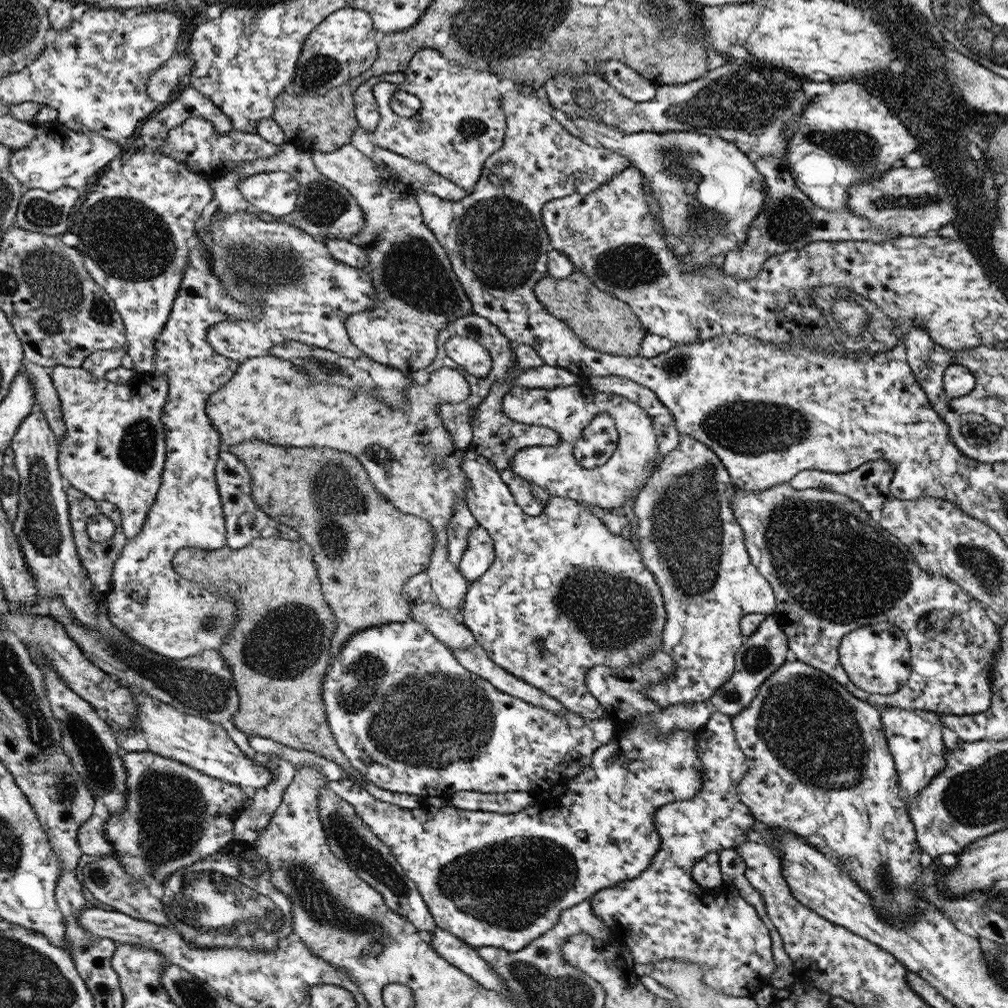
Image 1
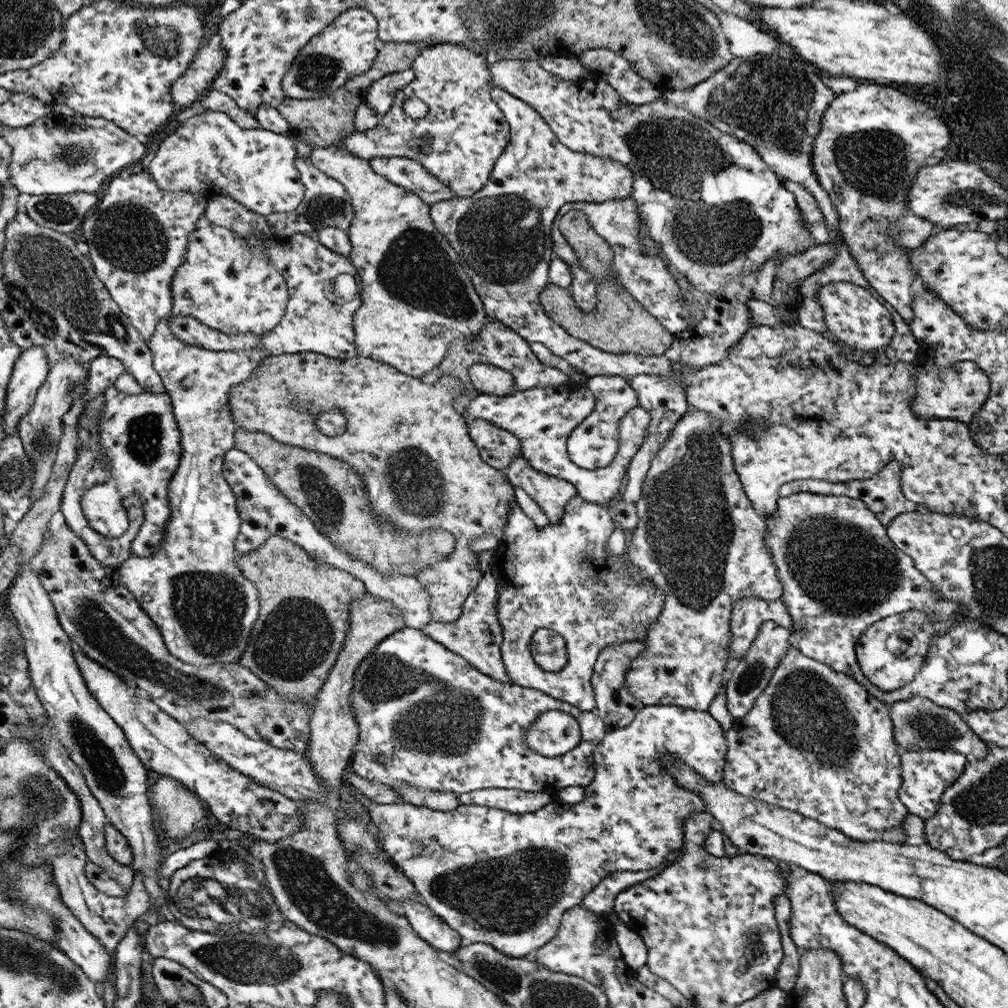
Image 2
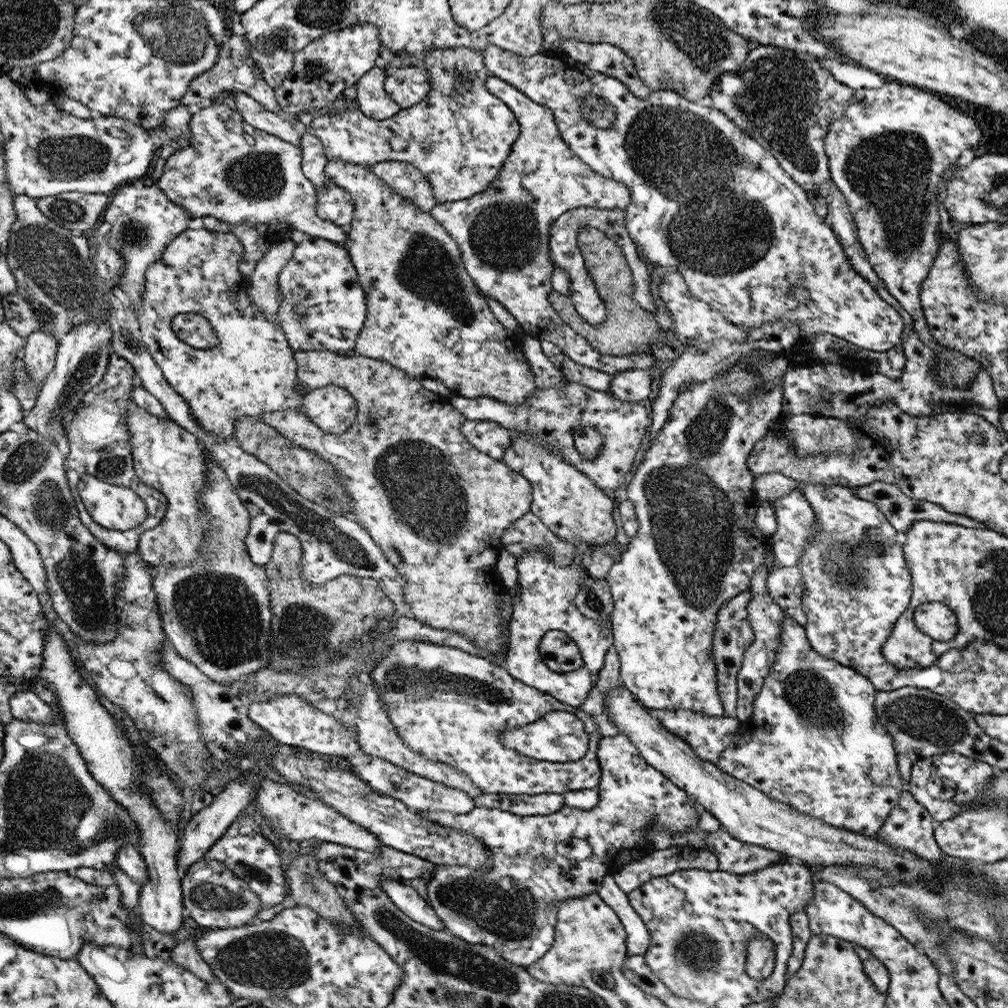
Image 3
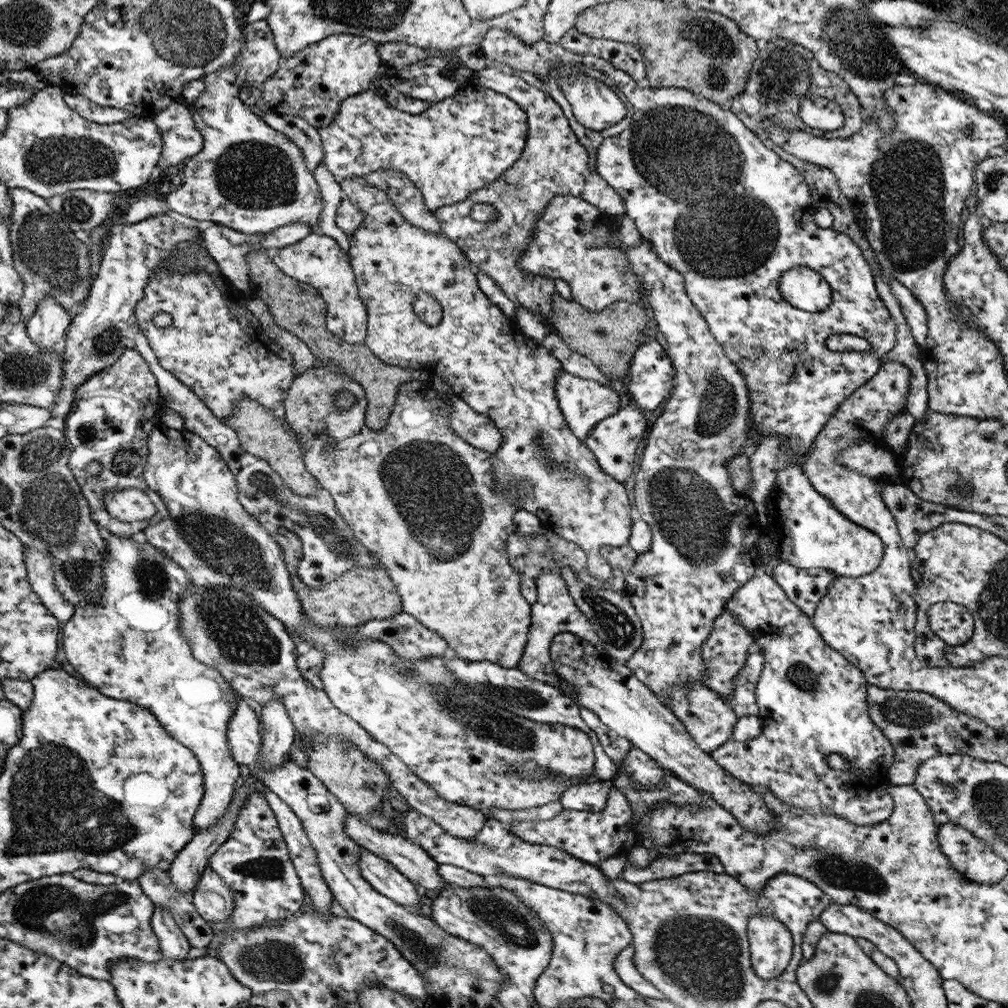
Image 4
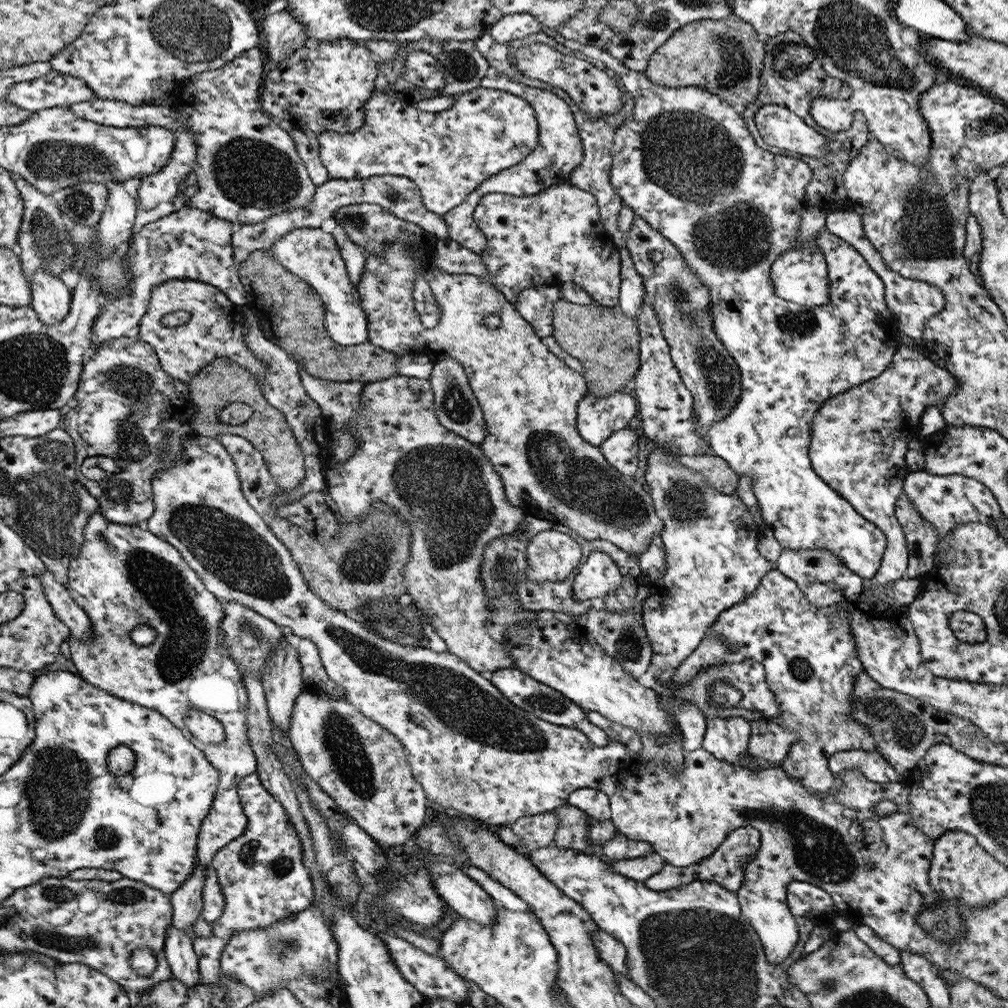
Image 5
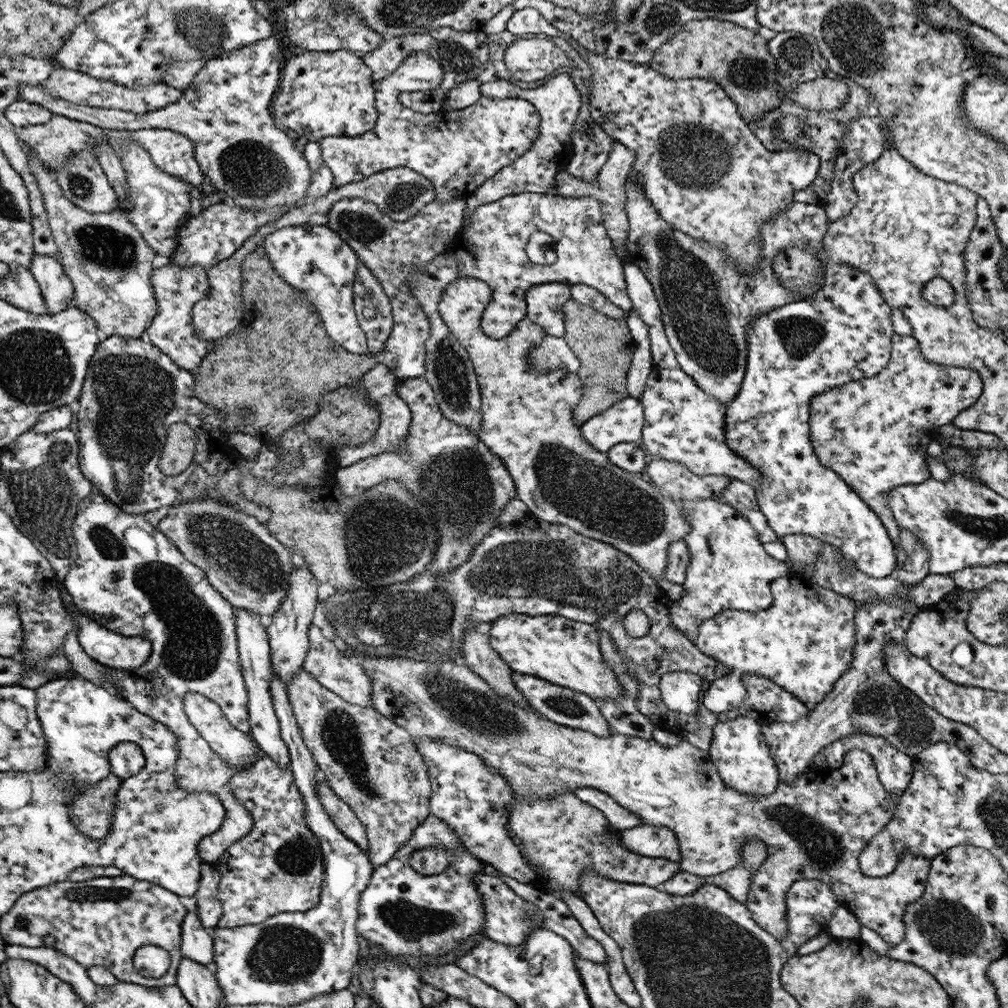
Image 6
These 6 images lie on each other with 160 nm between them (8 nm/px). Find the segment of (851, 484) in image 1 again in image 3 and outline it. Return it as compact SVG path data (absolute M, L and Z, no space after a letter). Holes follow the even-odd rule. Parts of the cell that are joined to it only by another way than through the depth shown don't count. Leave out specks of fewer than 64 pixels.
M774 472L754 476L753 493L757 500L773 502L792 492L793 488L797 488L797 486L803 488L805 485L801 481L795 481L784 474ZM873 482L866 486L853 487L853 492L857 494L858 498L866 498L868 502L877 503L882 514L885 514L885 517L889 519L890 525L892 525L897 532L905 533L910 530L910 526L912 526L914 522L922 522L922 519L931 522L948 522L969 528L980 528L980 530L990 530L994 528L986 523L978 523L978 520L972 520L961 514L954 514L944 510L938 503L934 504L933 502L912 499L908 495L905 495L901 491L901 487L896 486L894 483Z

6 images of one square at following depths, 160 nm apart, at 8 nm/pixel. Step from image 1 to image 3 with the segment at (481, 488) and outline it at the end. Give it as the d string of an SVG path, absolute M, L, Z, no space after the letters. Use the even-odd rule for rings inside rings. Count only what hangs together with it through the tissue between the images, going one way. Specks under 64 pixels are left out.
M572 539L569 542L575 546L575 559L571 565L555 563L542 549L516 556L516 570L518 570L521 591L520 595L511 598L513 613L509 620L507 657L504 667L514 678L526 683L526 686L537 687L538 690L553 695L563 703L580 707L588 698L595 676L604 664L606 650L613 644L613 631L609 630L609 624L604 619L587 617L578 610L576 596L583 578L589 576L583 565L583 554L592 544L584 541L573 542ZM551 630L564 631L571 636L584 658L583 667L560 674L546 666L539 646L541 638Z

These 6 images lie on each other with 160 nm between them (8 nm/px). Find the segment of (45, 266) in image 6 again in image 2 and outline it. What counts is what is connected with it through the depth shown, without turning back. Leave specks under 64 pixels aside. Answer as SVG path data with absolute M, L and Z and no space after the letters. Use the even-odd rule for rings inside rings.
M31 346L21 352L21 358L10 378L8 404L5 406L4 417L1 418L5 436L16 434L13 428L35 404L37 391L45 385L50 365L41 346Z

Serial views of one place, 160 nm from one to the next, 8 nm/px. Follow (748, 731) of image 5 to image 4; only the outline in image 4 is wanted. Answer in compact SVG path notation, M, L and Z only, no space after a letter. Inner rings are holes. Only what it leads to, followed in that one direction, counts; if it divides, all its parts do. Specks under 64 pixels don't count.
M641 240L638 247L626 248L626 256L629 262L629 268L632 269L632 272L634 272L644 287L644 294L647 296L646 303L654 310L654 317L658 322L658 329L666 337L668 342L668 351L666 354L672 359L674 370L676 370L677 385L676 388L674 388L672 398L666 401L663 411L650 430L648 443L642 454L640 470L638 470L636 478L634 478L633 508L639 512L639 517L648 524L652 532L652 540L649 549L636 557L634 566L630 567L627 576L624 577L624 593L629 597L637 617L640 619L643 637L641 647L637 652L623 662L626 666L630 667L630 670L633 671L638 679L641 679L650 690L654 691L654 694L656 694L659 699L662 699L663 696L669 696L667 707L673 711L680 722L685 723L686 731L689 731L689 735L692 735L693 739L696 740L698 748L702 749L706 754L712 754L712 752L722 746L722 744L725 744L728 740L732 740L732 734L734 734L738 716L725 698L722 698L717 692L712 690L709 685L705 685L701 681L703 674L705 674L705 671L708 669L703 661L702 648L705 641L709 638L710 633L713 632L713 625L716 624L717 618L720 617L724 609L728 607L730 598L737 592L737 589L746 585L755 574L757 574L757 570L762 563L759 539L761 536L761 528L759 527L760 523L757 517L757 511L755 510L755 504L743 491L738 491L736 487L734 487L731 472L725 465L725 462L737 455L742 455L747 448L755 446L755 444L757 444L757 438L759 438L759 432L755 431L755 426L753 425L753 416L751 415L751 406L753 406L753 404L751 403L749 388L746 386L745 374L739 369L737 363L728 358L723 344L718 342L713 331L710 330L706 319L701 312L698 311L697 305L689 297L688 288L685 287L684 276L664 263L662 259L658 258L658 255L654 252L654 247L652 247L647 240Z

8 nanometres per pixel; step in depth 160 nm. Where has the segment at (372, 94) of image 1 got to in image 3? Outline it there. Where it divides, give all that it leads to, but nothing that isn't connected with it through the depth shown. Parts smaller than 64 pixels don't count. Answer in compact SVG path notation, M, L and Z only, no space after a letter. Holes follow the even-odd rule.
M422 66L400 68L384 81L386 94L402 109L424 100L429 93L429 86L429 72Z

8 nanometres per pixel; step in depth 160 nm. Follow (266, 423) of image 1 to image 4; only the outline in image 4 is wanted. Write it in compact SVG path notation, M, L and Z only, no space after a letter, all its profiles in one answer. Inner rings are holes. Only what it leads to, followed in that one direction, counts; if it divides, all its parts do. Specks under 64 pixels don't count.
M315 358L311 369L296 374L296 380L290 386L279 414L300 441L305 453L305 465L310 474L314 475L314 478L320 483L320 487L330 493L339 513L346 519L346 524L352 528L356 538L377 557L381 564L386 566L387 573L393 579L398 594L401 596L401 612L411 614L426 628L442 636L446 642L449 642L449 652L457 657L468 659L470 662L488 661L498 663L503 667L517 668L525 652L529 628L532 625L532 605L520 593L521 574L512 570L508 564L506 542L508 542L508 536L515 532L516 525L512 520L516 520L516 514L519 511L517 494L519 494L519 490L522 491L522 488L510 487L509 491L503 494L503 498L494 490L493 455L485 450L480 450L458 435L450 426L448 412L449 406L446 400L439 395L438 389L432 382L406 382L397 390L397 399L387 425L382 430L372 430L365 423L365 414L368 413L368 396L366 396L365 388L357 382L352 382L348 375L339 372L339 366L336 363ZM342 392L350 392L356 398L356 402L348 410L335 406L335 398Z

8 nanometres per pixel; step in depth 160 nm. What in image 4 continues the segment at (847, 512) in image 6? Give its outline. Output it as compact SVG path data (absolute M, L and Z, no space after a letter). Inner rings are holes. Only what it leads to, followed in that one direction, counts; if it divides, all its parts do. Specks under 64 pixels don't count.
M491 28L486 36L479 44L483 55L487 58L495 60L499 67L505 68L511 72L519 73L520 75L533 74L536 80L543 80L549 77L549 67L559 67L561 62L567 63L570 60L578 59L583 65L588 68L593 68L607 74L616 83L616 88L628 98L633 104L634 115L630 121L629 127L625 128L620 134L605 138L597 148L595 154L595 168L597 173L623 198L625 202L625 214L634 220L636 228L640 231L641 240L647 240L658 258L662 259L668 266L680 272L685 278L685 287L688 288L689 297L697 305L698 311L706 319L710 330L718 342L723 344L726 354L730 360L737 363L739 369L745 374L746 386L749 388L751 398L751 415L753 416L753 425L755 431L759 432L757 444L747 448L743 454L750 456L761 444L761 440L776 435L784 437L789 442L789 447L801 455L812 447L818 433L825 428L830 417L837 412L839 406L843 404L856 390L866 385L877 374L878 369L882 368L880 358L890 352L897 345L898 334L897 324L894 322L893 316L890 314L889 308L885 306L884 300L881 298L880 292L877 291L876 276L873 275L868 260L862 255L862 250L857 246L847 234L842 234L841 231L836 231L832 228L826 229L819 227L816 223L816 207L811 207L812 194L808 189L808 184L804 176L792 165L784 161L776 154L776 152L768 149L760 139L748 129L732 111L723 110L720 104L712 102L708 98L704 98L700 94L694 94L693 91L684 90L678 87L662 87L659 89L650 88L647 84L639 84L636 79L626 71L618 70L612 67L612 63L592 56L592 54L576 54L562 48L560 44L550 44L543 40L536 44L524 44L511 30L507 28ZM797 267L806 267L810 270L816 270L816 273L830 284L830 291L833 292L833 301L829 304L826 310L818 313L810 313L808 311L799 310L793 304L786 302L785 297L781 294L780 283L781 276L788 273L788 270ZM835 334L849 334L852 336L860 336L871 344L871 352L861 354L847 352L834 352L826 346L826 339ZM795 462L785 466L778 473L776 482L770 492L770 499L766 501L769 523L772 525L772 543L777 548L777 553L781 560L796 568L824 568L832 570L836 575L846 575L847 577L859 577L870 574L881 564L885 552L885 543L881 538L846 518L833 502L830 502L825 495L814 490L813 483L809 481L802 464Z

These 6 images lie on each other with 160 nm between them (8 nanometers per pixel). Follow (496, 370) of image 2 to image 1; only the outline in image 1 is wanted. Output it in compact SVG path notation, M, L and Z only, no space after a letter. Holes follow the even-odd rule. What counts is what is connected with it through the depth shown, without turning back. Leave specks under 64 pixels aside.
M451 336L445 342L446 354L464 370L477 377L486 377L493 365L491 354L477 340Z

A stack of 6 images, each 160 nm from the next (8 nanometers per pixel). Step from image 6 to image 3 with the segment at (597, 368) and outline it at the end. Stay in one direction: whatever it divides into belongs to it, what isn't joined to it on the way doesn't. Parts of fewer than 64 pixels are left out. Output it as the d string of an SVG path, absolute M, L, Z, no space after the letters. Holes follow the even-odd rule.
M585 226L577 232L577 241L580 245L582 257L586 258L588 275L594 279L598 287L599 297L605 306L605 320L600 325L591 326L578 315L574 303L568 294L561 294L554 290L549 294L549 301L554 311L558 312L562 321L569 324L573 330L584 337L599 353L605 355L631 355L655 345L665 337L654 319L654 315L644 310L633 297L633 279L628 267L624 252L616 245L615 241L608 238L598 229Z

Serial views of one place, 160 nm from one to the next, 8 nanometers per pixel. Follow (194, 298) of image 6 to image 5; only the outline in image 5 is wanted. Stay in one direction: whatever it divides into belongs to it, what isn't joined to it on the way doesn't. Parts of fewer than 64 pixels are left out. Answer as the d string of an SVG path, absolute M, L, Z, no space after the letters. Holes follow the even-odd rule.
M173 280L167 281L152 290L152 297L149 300L149 309L145 313L145 317L141 319L139 325L139 337L144 342L150 343L160 359L161 366L164 367L174 378L189 383L207 364L217 360L217 358L229 358L231 362L239 364L245 368L255 378L259 379L261 385L262 378L267 374L267 364L251 350L246 344L245 334L248 332L245 322L245 308L241 305L234 304L225 292L220 291L217 287L211 286L209 283L189 280ZM176 311L184 311L190 313L190 320L182 326L169 328L162 324L161 319L168 313Z

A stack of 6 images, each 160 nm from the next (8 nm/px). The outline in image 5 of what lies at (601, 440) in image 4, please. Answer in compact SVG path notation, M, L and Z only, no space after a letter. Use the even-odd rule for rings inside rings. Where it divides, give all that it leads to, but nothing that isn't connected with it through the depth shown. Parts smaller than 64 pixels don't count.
M634 428L613 432L600 446L609 466L617 468L622 474L633 477L638 468L638 434Z

